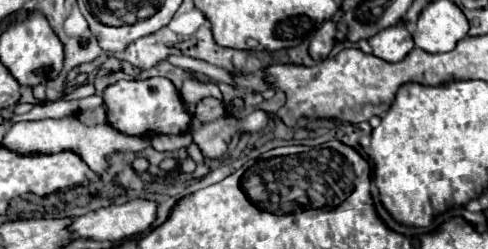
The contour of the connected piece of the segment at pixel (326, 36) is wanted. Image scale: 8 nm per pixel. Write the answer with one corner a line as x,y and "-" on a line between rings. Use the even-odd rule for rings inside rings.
324,21
322,27
316,31
312,43
310,43
310,55
312,59
320,61
326,59
328,53
334,47
334,37
336,37
336,23
334,21

